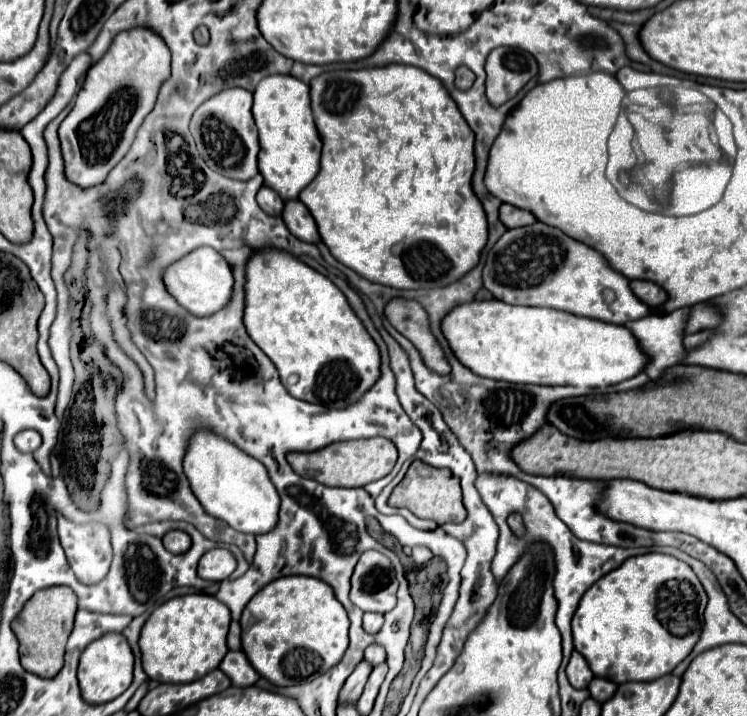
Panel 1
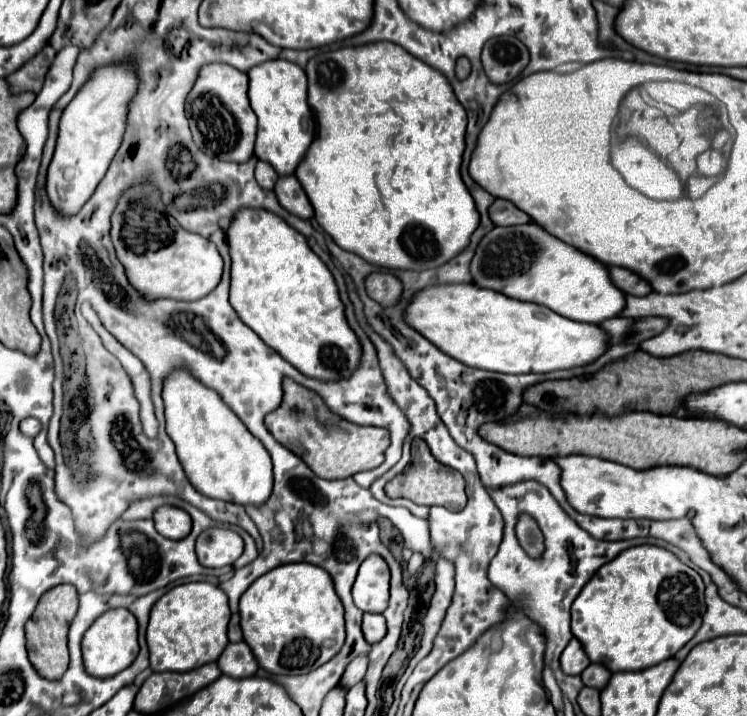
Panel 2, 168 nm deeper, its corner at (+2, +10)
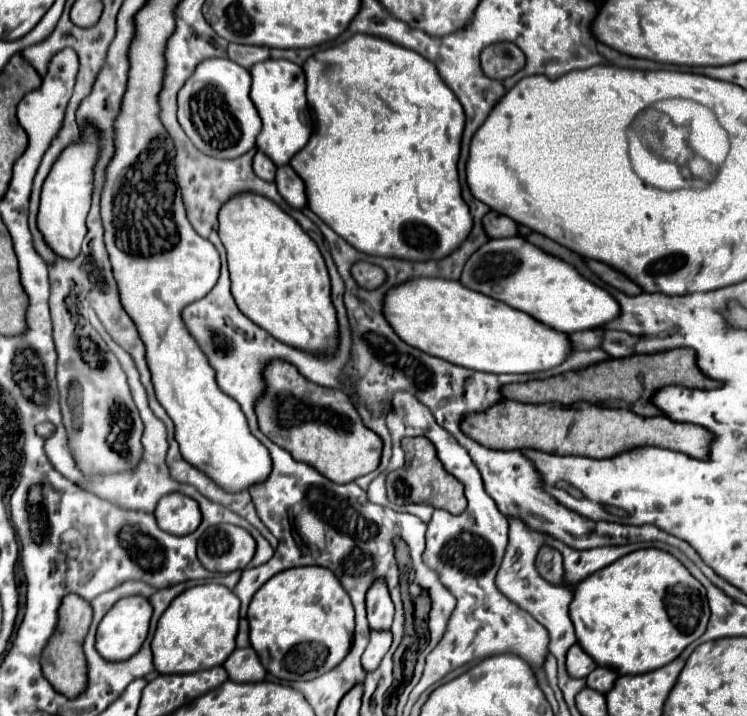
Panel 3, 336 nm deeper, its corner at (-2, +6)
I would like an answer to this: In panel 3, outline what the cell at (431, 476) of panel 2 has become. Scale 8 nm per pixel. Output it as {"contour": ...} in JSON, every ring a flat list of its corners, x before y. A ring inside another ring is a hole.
{"contour":[[405,439,403,441,405,449,405,465,397,471,391,471,387,475,387,497,391,503,397,505,407,505,407,503,425,503,437,509,445,509,453,515,459,515,467,507,467,499,463,495,463,483,457,481,451,473,443,469,443,463,437,457,435,445,431,445,429,439]]}

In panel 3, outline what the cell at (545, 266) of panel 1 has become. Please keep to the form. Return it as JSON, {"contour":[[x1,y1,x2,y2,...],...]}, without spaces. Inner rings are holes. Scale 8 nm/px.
{"contour":[[523,237,491,239,481,245,467,259,459,281,467,289,503,301,509,307,519,309,543,325,563,333,597,329,619,315,619,303,605,289,583,279,573,265,543,253]]}

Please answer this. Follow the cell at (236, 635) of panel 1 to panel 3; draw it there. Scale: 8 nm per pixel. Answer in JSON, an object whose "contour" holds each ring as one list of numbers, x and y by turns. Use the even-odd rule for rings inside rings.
{"contour":[[241,618,239,621,238,634,236,638,236,646,238,648,246,648,250,646,249,622,247,618]]}

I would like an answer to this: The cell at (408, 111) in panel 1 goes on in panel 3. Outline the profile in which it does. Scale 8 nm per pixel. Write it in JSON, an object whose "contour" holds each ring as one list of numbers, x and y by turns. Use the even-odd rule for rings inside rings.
{"contour":[[359,33,335,47,329,47,329,49,323,49,323,51,317,51,315,55,311,55,303,63,303,71,305,71,305,79,307,79,307,101,309,101,311,109,315,111,317,125,315,125,315,131,313,131,309,143,291,159,289,165,305,181,309,209,315,215,319,215,347,243,351,243,355,249,359,249,367,255,427,261,427,259,441,259,441,257,449,255,451,251,455,251,467,239,467,235,473,227,469,207,461,197,459,175,457,175,457,159,459,159,459,151,461,151,461,135,463,135,465,117,463,117,463,107,459,105,459,99,443,83,435,65,431,65,431,61,427,61,425,57,419,57,419,53,415,53,411,49,403,49,401,45,395,45,393,41]]}

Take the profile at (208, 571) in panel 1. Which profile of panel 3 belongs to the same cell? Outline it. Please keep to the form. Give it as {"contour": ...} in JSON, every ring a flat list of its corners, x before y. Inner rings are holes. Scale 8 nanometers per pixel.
{"contour":[[225,523,209,527,197,543,197,557,207,571,229,573,245,569,253,555,255,539,237,525]]}

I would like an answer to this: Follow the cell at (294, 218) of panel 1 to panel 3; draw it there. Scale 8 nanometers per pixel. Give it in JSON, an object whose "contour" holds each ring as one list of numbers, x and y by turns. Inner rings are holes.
{"contour":[[281,165,277,169,275,175,275,183,277,189,281,193,281,197,295,209,303,209,307,205,307,197,305,197,305,185,301,181,301,177,291,169,291,165]]}

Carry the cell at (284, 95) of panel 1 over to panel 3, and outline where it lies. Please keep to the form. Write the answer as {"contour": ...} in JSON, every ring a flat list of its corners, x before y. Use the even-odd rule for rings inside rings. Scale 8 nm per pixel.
{"contour":[[267,59,251,67,251,79,251,99,263,119,263,129,257,135,257,149,269,155,275,165,289,163,289,159,309,141,313,129,311,113,307,109,303,69,287,59]]}

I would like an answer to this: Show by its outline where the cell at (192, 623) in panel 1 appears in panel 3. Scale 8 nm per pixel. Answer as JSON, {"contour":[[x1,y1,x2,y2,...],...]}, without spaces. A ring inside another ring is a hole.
{"contour":[[217,583,197,585,175,597,161,615,151,641,155,669,159,673,193,673,223,665,223,661,235,651,239,605,239,597,235,597,225,585]]}

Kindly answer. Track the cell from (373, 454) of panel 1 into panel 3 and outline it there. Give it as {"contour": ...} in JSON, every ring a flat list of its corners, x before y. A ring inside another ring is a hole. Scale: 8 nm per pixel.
{"contour":[[275,359,263,369,265,391,255,401,259,429,273,443,291,453,293,459,303,461,333,483,349,483,379,467,383,441,367,429,351,403,351,399,331,387,321,387,305,379,295,365]]}

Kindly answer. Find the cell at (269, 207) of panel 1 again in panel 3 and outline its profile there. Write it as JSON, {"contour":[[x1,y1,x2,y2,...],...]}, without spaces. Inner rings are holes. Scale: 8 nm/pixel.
{"contour":[[259,151,255,153,255,157,253,157,253,169,255,169,255,175,261,177,261,179,265,179,265,181,273,181,275,179,277,167,275,167,275,163,265,153,259,153]]}

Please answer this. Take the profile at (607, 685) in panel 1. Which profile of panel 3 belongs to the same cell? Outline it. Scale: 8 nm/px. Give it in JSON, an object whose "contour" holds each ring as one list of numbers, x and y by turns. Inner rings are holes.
{"contour":[[597,667,589,677,587,677,587,687,591,689,599,689,599,693,607,693,615,679,619,677,619,673,615,673,613,669,605,669,605,667]]}

